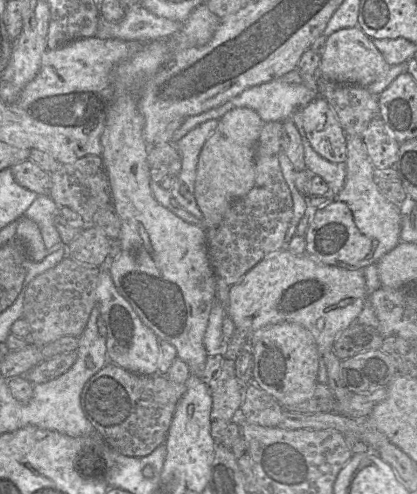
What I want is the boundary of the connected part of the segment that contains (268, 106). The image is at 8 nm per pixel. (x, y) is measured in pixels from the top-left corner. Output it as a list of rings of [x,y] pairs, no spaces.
[[[275,79],[267,83],[262,83],[247,88],[239,95],[235,96],[234,98],[228,100],[227,102],[223,103],[218,107],[210,109],[199,115],[185,118],[183,120],[182,125],[174,132],[170,143],[176,145],[176,143],[179,142],[182,137],[184,137],[189,131],[191,131],[196,126],[209,120],[219,120],[228,111],[240,107],[247,107],[253,109],[257,112],[257,114],[264,123],[274,121],[283,122],[286,119],[289,119],[296,110],[302,109],[303,106],[307,105],[317,96],[320,96],[318,95],[318,92],[313,92],[303,83],[290,84],[282,81],[281,79]]]

